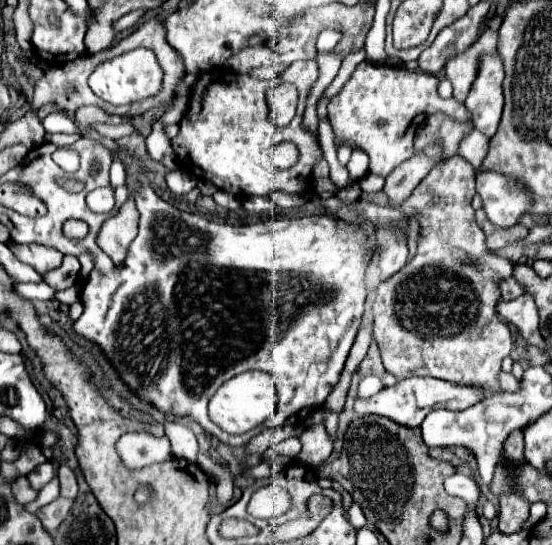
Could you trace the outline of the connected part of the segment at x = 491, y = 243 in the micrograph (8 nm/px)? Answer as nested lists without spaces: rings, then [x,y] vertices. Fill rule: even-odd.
[[[483,209],[475,211],[475,219],[477,219],[479,227],[485,231],[489,251],[495,251],[495,249],[501,249],[505,245],[511,245],[511,243],[515,243],[515,241],[526,237],[528,234],[528,229],[521,225],[514,225],[512,227],[491,225],[491,221],[487,219],[487,215],[485,215]]]

